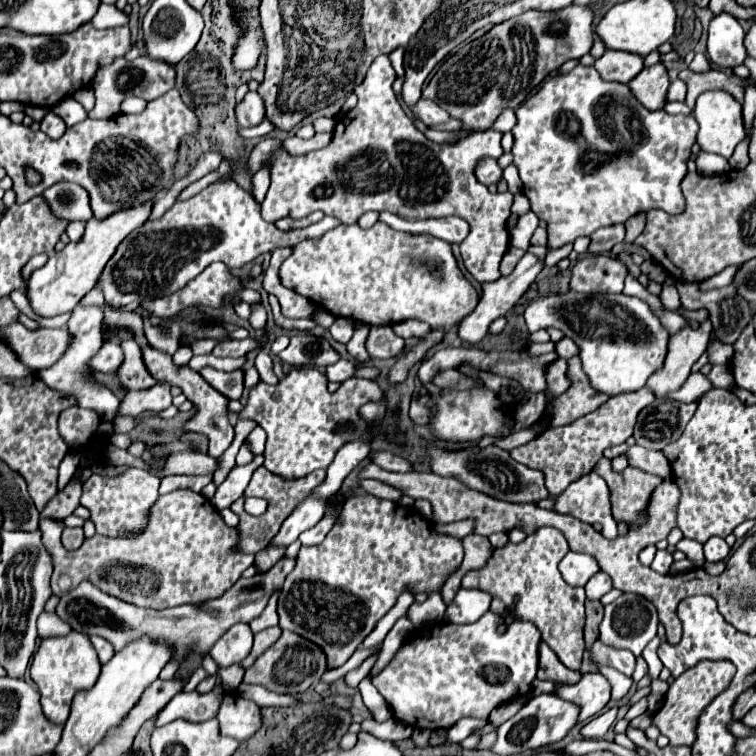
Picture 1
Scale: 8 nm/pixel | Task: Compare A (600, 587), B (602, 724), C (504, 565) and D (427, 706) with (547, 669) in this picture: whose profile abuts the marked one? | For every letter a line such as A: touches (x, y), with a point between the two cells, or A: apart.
A: apart
B: apart
C: touches (557, 657)
D: touches (538, 658)

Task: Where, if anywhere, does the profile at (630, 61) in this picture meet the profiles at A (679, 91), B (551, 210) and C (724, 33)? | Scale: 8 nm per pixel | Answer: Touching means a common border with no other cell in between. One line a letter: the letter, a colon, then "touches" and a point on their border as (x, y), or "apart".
A: apart
B: touches (601, 77)
C: apart

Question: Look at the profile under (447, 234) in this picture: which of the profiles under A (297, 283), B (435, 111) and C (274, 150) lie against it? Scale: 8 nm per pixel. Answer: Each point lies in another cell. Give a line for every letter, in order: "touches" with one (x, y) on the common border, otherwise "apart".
A: touches (414, 233)
B: apart
C: touches (431, 217)

